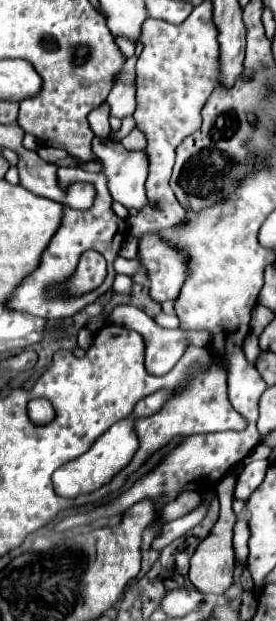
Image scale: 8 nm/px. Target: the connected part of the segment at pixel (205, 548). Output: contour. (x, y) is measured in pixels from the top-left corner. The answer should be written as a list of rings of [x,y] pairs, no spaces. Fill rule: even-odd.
[[[243,463],[231,467],[231,471],[227,471],[223,475],[223,479],[217,483],[215,491],[217,491],[217,499],[221,503],[221,515],[219,521],[215,523],[211,535],[207,539],[203,539],[203,543],[199,543],[195,555],[191,557],[191,569],[189,569],[189,579],[191,583],[205,595],[223,595],[231,583],[233,583],[233,567],[235,567],[235,551],[233,551],[233,523],[237,519],[237,515],[231,509],[231,501],[233,501],[233,491],[235,491],[235,483],[237,483],[237,473],[243,467]]]

